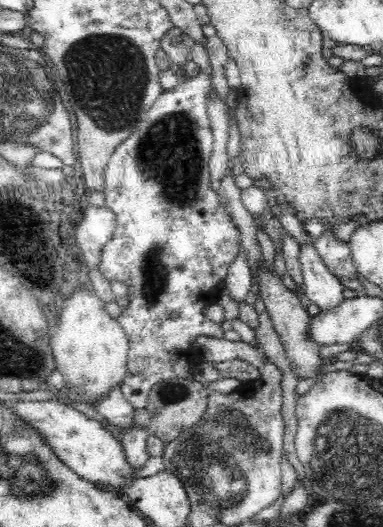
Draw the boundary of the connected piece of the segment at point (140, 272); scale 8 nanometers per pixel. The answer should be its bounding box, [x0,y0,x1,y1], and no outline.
[100,74,242,409]

